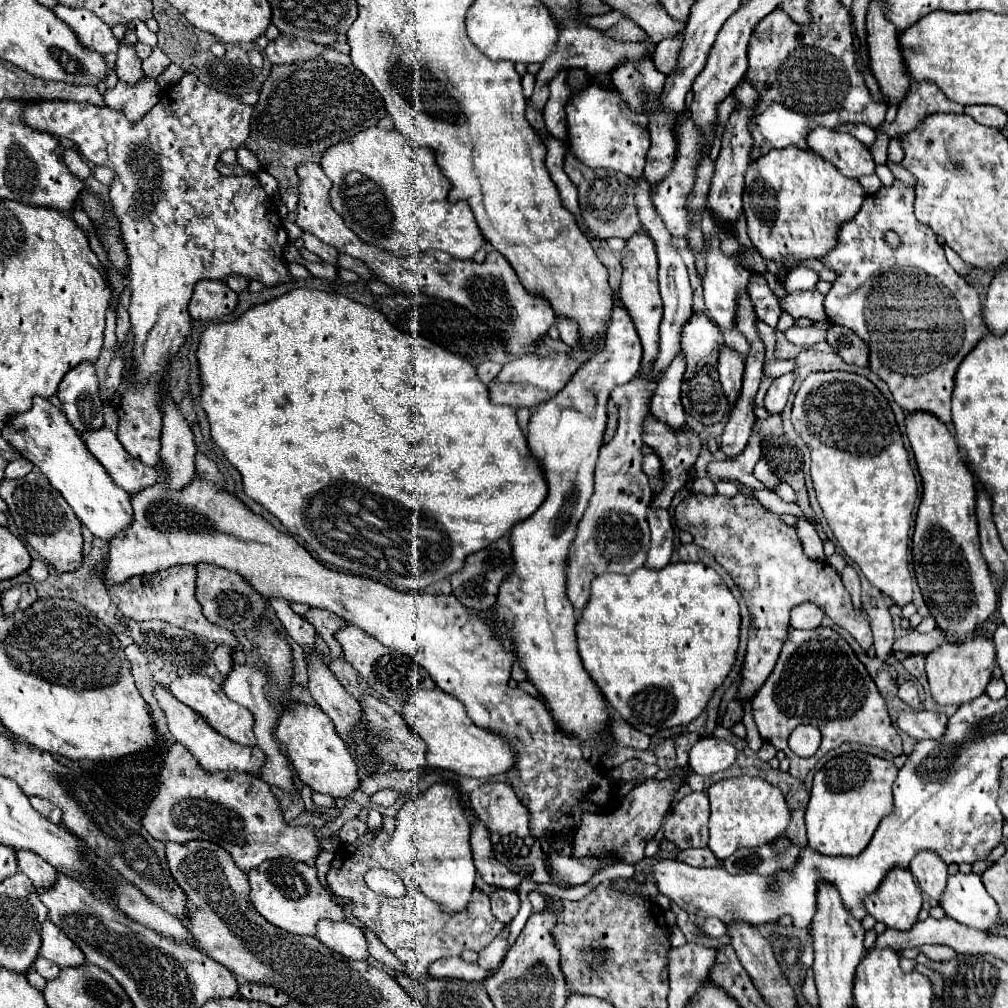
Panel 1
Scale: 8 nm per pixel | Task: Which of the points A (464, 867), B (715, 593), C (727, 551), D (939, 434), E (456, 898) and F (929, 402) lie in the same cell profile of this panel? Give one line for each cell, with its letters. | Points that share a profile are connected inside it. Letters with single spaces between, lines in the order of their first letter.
A E
B
C
D
F

